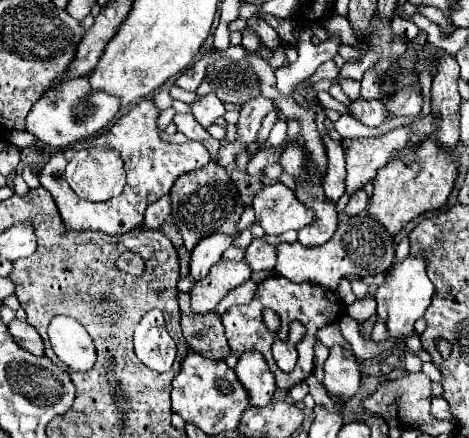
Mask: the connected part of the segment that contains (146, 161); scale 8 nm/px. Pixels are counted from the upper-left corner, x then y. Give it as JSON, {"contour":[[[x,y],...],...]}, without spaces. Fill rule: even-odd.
{"contour":[[[143,99],[131,111],[127,111],[121,119],[117,119],[109,131],[97,137],[97,145],[105,145],[119,153],[119,157],[125,163],[125,175],[127,175],[127,185],[123,187],[123,193],[103,203],[93,203],[77,195],[69,195],[69,183],[65,179],[65,165],[67,165],[65,151],[55,153],[47,161],[47,165],[39,173],[39,181],[53,195],[61,221],[67,231],[93,229],[107,235],[123,235],[143,223],[145,207],[149,203],[155,203],[163,195],[167,195],[177,177],[181,177],[183,173],[203,169],[209,163],[209,151],[199,141],[187,141],[183,145],[161,141],[157,131],[157,117],[159,117],[159,111],[153,105],[153,101]]]}

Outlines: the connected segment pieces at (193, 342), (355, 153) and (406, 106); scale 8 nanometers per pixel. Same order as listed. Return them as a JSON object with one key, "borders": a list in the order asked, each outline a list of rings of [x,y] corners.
{"borders":[[[[179,291],[177,301],[181,307],[181,331],[189,349],[193,349],[195,353],[203,353],[203,357],[211,357],[213,361],[225,361],[229,345],[225,339],[221,317],[217,317],[215,313],[193,313],[189,309],[189,293]]],[[[427,115],[423,121],[419,121],[417,125],[411,125],[411,127],[399,127],[399,129],[393,129],[393,131],[389,131],[389,133],[385,133],[385,135],[381,135],[381,137],[365,137],[365,139],[341,139],[341,145],[343,145],[343,149],[345,149],[345,169],[347,169],[347,177],[345,177],[345,193],[347,195],[353,195],[353,193],[357,193],[359,189],[363,189],[363,185],[367,183],[367,181],[371,181],[373,177],[375,177],[375,173],[377,173],[377,169],[381,169],[381,167],[385,167],[389,161],[391,161],[391,157],[395,155],[395,151],[397,149],[403,149],[405,145],[407,145],[407,137],[409,137],[409,133],[417,133],[419,137],[423,137],[423,139],[427,139],[427,137],[431,137],[433,133],[435,133],[435,119],[433,119],[433,115]]],[[[411,85],[411,87],[403,87],[395,93],[395,97],[391,101],[387,101],[387,109],[395,115],[409,115],[409,117],[417,117],[421,113],[423,107],[423,91],[419,85]]]]}

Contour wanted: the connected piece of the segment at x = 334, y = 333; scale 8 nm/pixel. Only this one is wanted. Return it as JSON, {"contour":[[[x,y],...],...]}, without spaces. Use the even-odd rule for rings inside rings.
{"contour":[[[331,323],[331,325],[327,325],[327,327],[321,327],[321,329],[317,331],[317,339],[319,339],[325,347],[329,347],[329,349],[331,349],[333,345],[341,345],[343,349],[351,349],[351,345],[343,339],[337,323]]]}

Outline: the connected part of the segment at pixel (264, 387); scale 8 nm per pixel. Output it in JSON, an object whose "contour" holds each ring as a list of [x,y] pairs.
{"contour":[[[247,351],[237,363],[235,375],[239,377],[241,385],[247,387],[247,395],[251,407],[265,407],[271,403],[275,393],[275,377],[267,369],[263,355],[257,351]]]}

